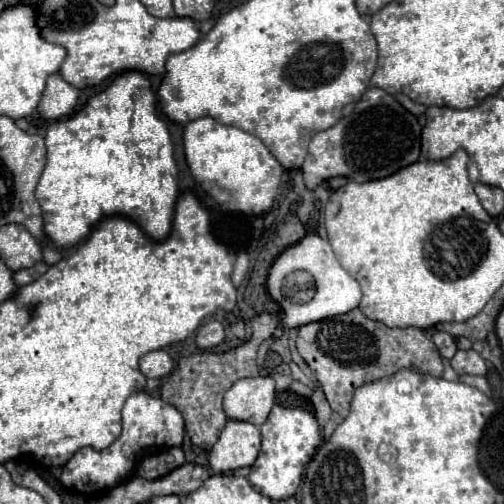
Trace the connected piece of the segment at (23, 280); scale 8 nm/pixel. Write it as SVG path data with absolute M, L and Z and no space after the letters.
M19 270L13 274L13 282L17 286L25 286L25 284L31 284L33 280L37 280L41 274L43 274L43 270Z

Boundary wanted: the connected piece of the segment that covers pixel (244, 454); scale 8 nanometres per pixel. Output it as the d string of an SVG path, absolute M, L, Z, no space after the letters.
M229 420L209 452L209 466L213 472L229 472L253 466L261 452L261 432L249 422Z

